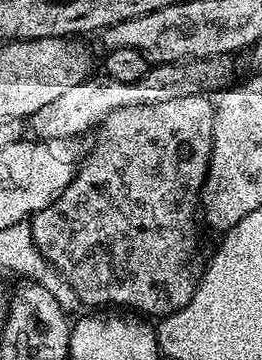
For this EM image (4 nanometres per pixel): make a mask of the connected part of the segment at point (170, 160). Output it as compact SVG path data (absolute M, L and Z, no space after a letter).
M184 92L172 100L163 101L158 104L138 104L134 107L118 108L112 114L106 116L104 122L101 122L98 129L95 131L96 143L92 146L92 151L83 155L82 161L76 167L76 173L72 175L72 179L66 184L66 188L55 198L50 205L41 210L37 210L30 219L30 225L32 228L34 244L37 246L38 252L41 253L42 257L50 263L62 276L69 281L69 284L74 291L77 292L81 298L83 305L88 308L104 308L107 302L113 302L113 307L116 308L127 308L132 312L139 312L144 316L152 316L148 314L168 314L168 316L175 316L179 310L184 309L188 306L194 296L198 287L198 270L196 274L196 218L198 222L198 207L202 202L202 191L204 188L204 178L208 175L208 165L211 164L212 160L212 137L214 136L214 122L216 120L216 107L213 99L207 93L204 92Z

